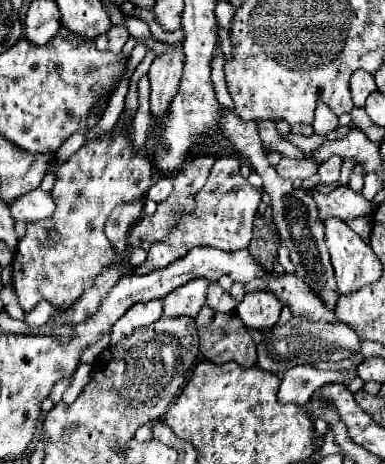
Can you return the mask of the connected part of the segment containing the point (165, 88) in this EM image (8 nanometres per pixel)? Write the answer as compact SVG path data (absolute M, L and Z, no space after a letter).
M175 44L165 56L157 56L149 68L151 114L165 114L171 98L177 94L183 70L183 46Z

